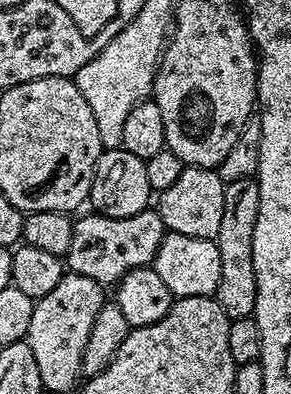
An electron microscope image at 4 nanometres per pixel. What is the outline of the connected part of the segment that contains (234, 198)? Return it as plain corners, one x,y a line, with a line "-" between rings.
254,177
236,179
224,191
224,215
216,238
220,251
220,283
216,299
231,319
248,317
256,307
256,279
252,263
252,231
256,231
256,215
260,215
260,187

